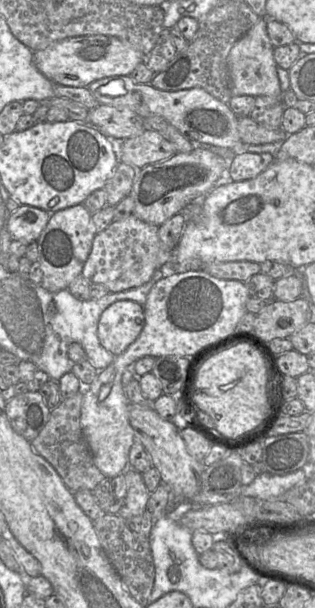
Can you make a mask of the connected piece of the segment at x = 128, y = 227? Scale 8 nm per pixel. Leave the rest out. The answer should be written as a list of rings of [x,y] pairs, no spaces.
[[[133,214],[111,224],[93,239],[88,258],[81,275],[91,283],[105,285],[110,292],[120,292],[147,283],[157,270],[160,248],[159,226],[146,223]]]

